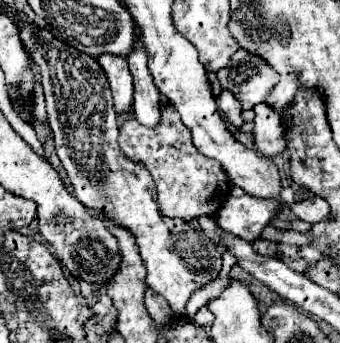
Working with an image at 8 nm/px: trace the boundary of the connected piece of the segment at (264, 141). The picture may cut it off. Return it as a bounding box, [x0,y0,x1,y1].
[254,103,286,157]

